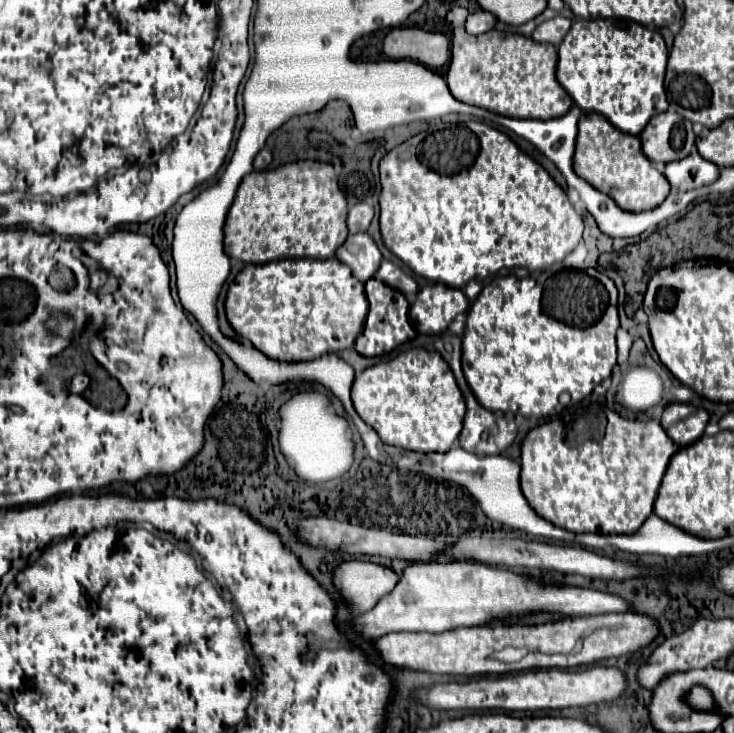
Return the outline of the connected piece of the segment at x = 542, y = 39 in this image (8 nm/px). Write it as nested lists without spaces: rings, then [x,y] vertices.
[[[557,15],[557,17],[537,25],[535,31],[531,33],[531,39],[537,41],[537,43],[551,43],[551,45],[557,47],[563,41],[563,37],[569,31],[569,27],[571,27],[571,19]]]

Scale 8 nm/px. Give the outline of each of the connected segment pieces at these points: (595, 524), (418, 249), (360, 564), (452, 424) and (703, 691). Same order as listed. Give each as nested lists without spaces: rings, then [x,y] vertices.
[[[607,409],[605,435],[599,441],[569,445],[559,419],[543,423],[527,433],[521,445],[521,489],[537,515],[549,523],[575,533],[635,533],[653,511],[657,487],[665,475],[677,445],[657,421],[629,421]]]
[[[453,123],[433,133],[431,141],[405,141],[381,159],[379,173],[383,243],[415,275],[429,281],[463,289],[469,281],[483,281],[487,275],[503,267],[525,267],[531,271],[545,269],[557,261],[563,261],[579,241],[585,245],[587,257],[581,267],[568,267],[570,269],[596,268],[600,254],[612,251],[613,239],[603,234],[600,239],[595,239],[593,259],[591,249],[583,239],[587,227],[583,232],[583,219],[575,213],[565,191],[539,163],[521,153],[505,133],[483,123]]]
[[[347,561],[335,569],[335,585],[357,613],[373,609],[393,589],[397,577],[395,571],[369,561]]]
[[[413,347],[409,351],[399,353],[395,359],[387,363],[379,363],[365,369],[353,383],[351,399],[361,419],[377,431],[383,443],[407,451],[445,453],[455,443],[463,427],[465,401],[461,391],[457,389],[453,371],[449,369],[449,365],[445,365],[445,361],[441,361],[441,355],[437,351],[427,351],[423,347]]]
[[[703,685],[691,687],[689,693],[685,695],[685,703],[695,711],[715,711],[717,709],[717,703],[715,703],[711,691]]]

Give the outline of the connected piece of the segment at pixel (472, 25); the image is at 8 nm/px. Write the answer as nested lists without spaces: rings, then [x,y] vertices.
[[[485,11],[471,13],[465,21],[465,31],[473,33],[473,35],[481,35],[493,27],[495,27],[495,17],[491,13],[485,13]]]

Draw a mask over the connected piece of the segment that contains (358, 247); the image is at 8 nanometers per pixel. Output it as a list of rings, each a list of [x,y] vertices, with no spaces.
[[[355,233],[349,235],[347,241],[337,249],[337,259],[351,267],[353,277],[365,283],[377,273],[377,265],[381,263],[381,251],[367,233]]]

